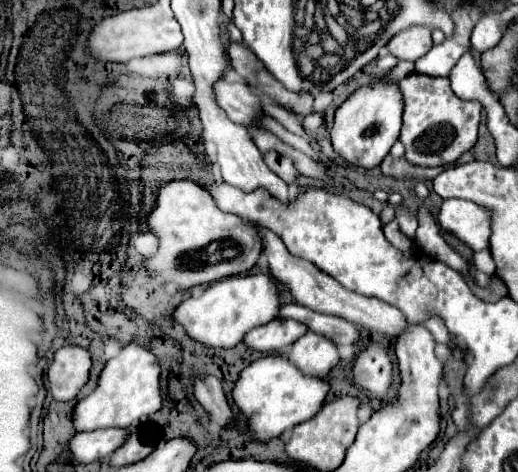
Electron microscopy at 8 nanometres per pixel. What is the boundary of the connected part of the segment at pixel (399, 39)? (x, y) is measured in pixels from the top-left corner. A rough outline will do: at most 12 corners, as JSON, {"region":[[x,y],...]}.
{"region":[[408,27],[388,41],[396,59],[416,61],[432,49],[428,27]]}

